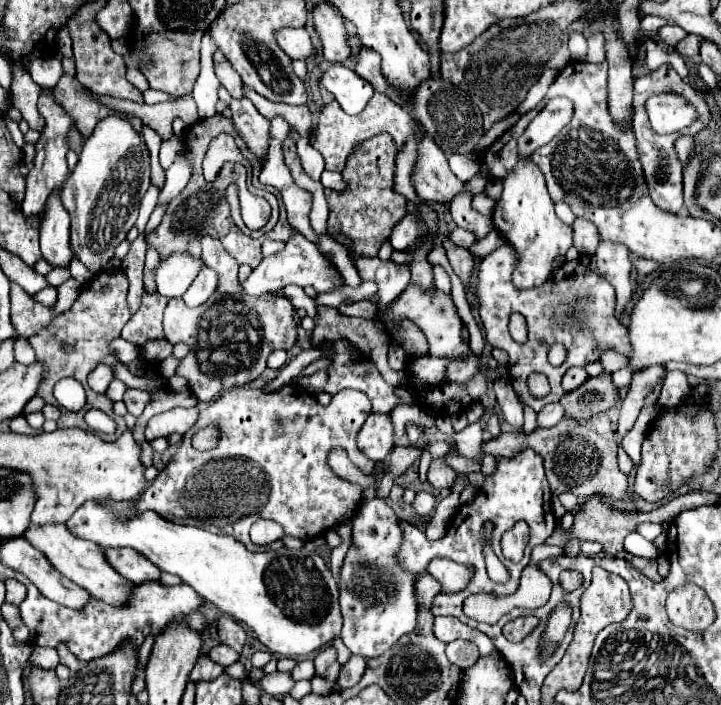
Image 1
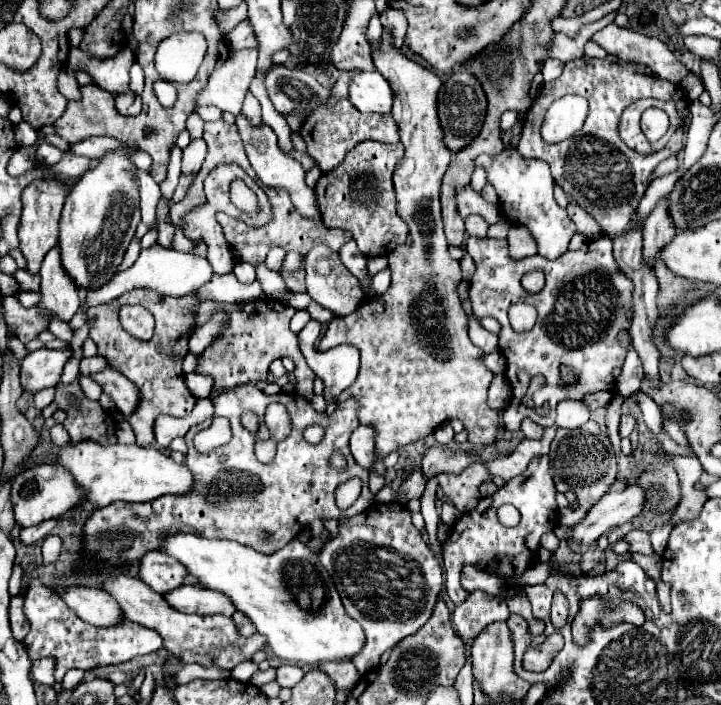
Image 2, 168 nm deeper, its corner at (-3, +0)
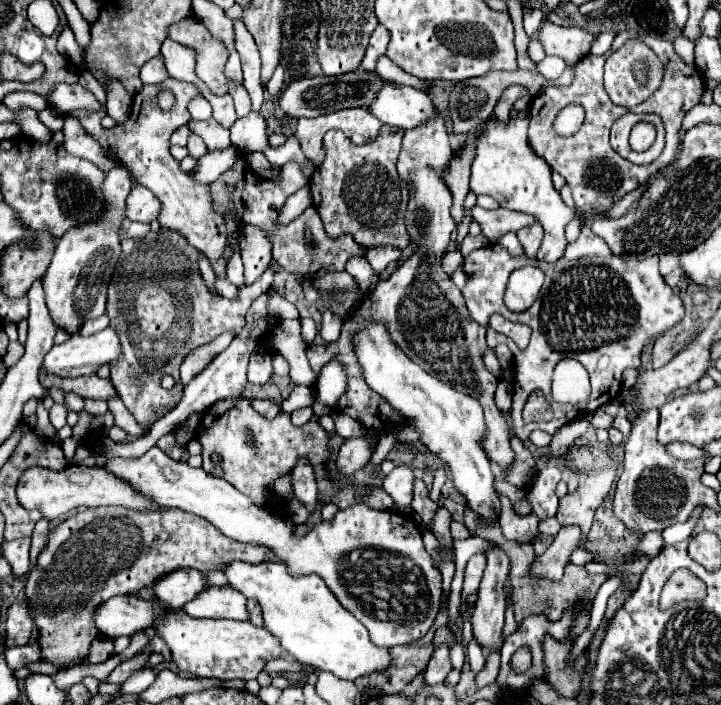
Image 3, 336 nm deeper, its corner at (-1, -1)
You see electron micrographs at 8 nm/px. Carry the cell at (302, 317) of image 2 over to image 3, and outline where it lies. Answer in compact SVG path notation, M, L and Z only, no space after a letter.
M300 319L302 323L302 337L306 343L312 343L316 337L316 323L312 319Z

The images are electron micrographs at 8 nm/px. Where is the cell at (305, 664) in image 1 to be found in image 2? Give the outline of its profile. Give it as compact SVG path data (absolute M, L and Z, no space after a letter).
M284 664L284 666L278 666L278 676L276 676L276 682L282 686L282 688L292 688L296 686L302 678L304 678L304 670L296 664Z

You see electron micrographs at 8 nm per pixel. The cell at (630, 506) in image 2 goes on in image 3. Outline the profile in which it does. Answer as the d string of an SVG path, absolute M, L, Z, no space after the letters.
M578 527L560 529L552 545L542 555L536 555L534 563L530 565L530 575L550 581L560 581L566 567L566 559L574 549L578 549L578 539L580 539Z

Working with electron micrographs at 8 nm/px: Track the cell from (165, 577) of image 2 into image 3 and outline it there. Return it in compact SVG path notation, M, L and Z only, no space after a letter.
M178 569L178 571L158 579L154 583L154 593L162 603L182 609L184 603L192 601L194 595L200 595L200 591L204 591L204 587L208 587L204 573L200 573L196 569Z

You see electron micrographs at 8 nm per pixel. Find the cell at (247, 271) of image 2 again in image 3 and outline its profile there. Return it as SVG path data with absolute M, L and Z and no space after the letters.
M236 251L230 259L228 259L228 263L226 263L226 277L228 277L228 281L232 281L234 285L242 285L244 283L244 275L242 275L242 259L240 259L240 253Z

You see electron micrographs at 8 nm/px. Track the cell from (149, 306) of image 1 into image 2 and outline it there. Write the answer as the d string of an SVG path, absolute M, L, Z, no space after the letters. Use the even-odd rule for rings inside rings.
M132 290L122 294L120 298L100 304L88 310L90 322L90 338L98 346L98 354L104 356L114 370L130 378L140 390L140 404L136 412L128 418L138 446L154 444L154 420L160 414L186 416L196 404L196 398L186 390L184 374L182 374L182 358L188 354L188 338L194 332L194 310L198 300L194 294L186 294L182 298L166 298L152 290ZM122 304L142 304L156 318L156 330L150 340L138 340L130 336L118 322L118 308Z

